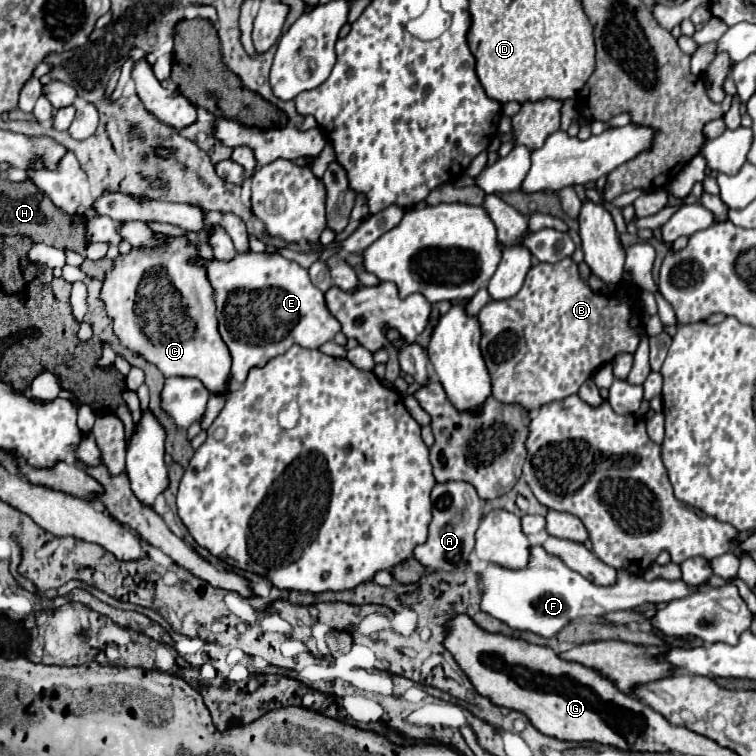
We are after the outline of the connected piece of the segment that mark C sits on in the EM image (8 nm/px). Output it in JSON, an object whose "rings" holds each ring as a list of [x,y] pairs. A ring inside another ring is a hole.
{"rings":[[[159,235],[159,239],[167,239],[167,245],[161,249],[137,249],[129,255],[121,255],[115,261],[115,269],[103,279],[101,299],[107,305],[107,313],[113,319],[113,327],[117,337],[125,347],[143,355],[149,363],[157,365],[165,377],[195,377],[203,381],[203,387],[211,395],[229,395],[231,393],[231,355],[227,345],[223,343],[217,331],[215,317],[215,301],[213,289],[205,275],[203,267],[191,265],[189,259],[197,255],[197,249],[191,247],[185,237],[167,237]]]}

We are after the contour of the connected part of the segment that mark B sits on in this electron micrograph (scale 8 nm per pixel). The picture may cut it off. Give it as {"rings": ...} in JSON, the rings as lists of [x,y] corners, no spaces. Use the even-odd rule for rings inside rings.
{"rings":[[[565,257],[557,263],[537,263],[527,273],[527,279],[521,291],[503,301],[489,301],[479,311],[481,323],[481,353],[485,357],[493,397],[501,403],[519,403],[527,411],[535,413],[539,407],[565,399],[579,393],[579,387],[593,377],[593,373],[611,363],[617,355],[633,355],[639,347],[639,341],[645,337],[643,327],[631,327],[631,319],[637,315],[635,305],[639,301],[639,291],[635,285],[621,281],[613,295],[595,293],[579,275],[577,263],[571,257]]]}

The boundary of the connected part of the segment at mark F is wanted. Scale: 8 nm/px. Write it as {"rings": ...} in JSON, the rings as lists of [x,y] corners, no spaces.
{"rings":[[[531,547],[531,561],[527,569],[511,571],[497,565],[489,565],[481,573],[483,583],[483,599],[481,609],[495,619],[507,623],[511,629],[533,631],[543,637],[557,635],[567,623],[575,619],[595,619],[603,613],[633,609],[643,603],[669,603],[675,599],[683,599],[691,593],[701,591],[701,587],[687,585],[685,581],[663,581],[655,579],[647,583],[643,577],[627,573],[625,569],[617,571],[615,585],[599,587],[587,581],[583,575],[571,571],[559,557],[545,553],[543,547]]]}

